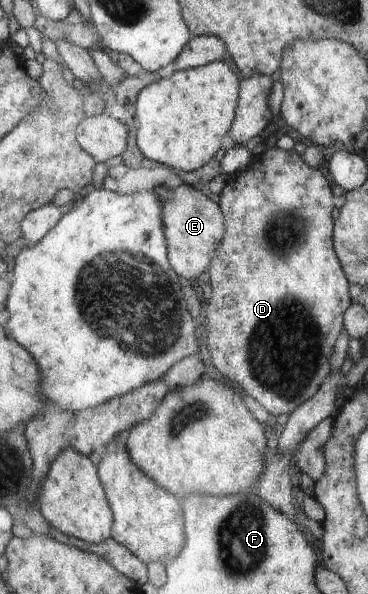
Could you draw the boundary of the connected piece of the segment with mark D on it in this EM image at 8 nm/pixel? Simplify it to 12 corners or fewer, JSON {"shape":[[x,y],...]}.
{"shape":[[277,146],[229,178],[202,321],[270,417],[330,374],[332,188]]}

